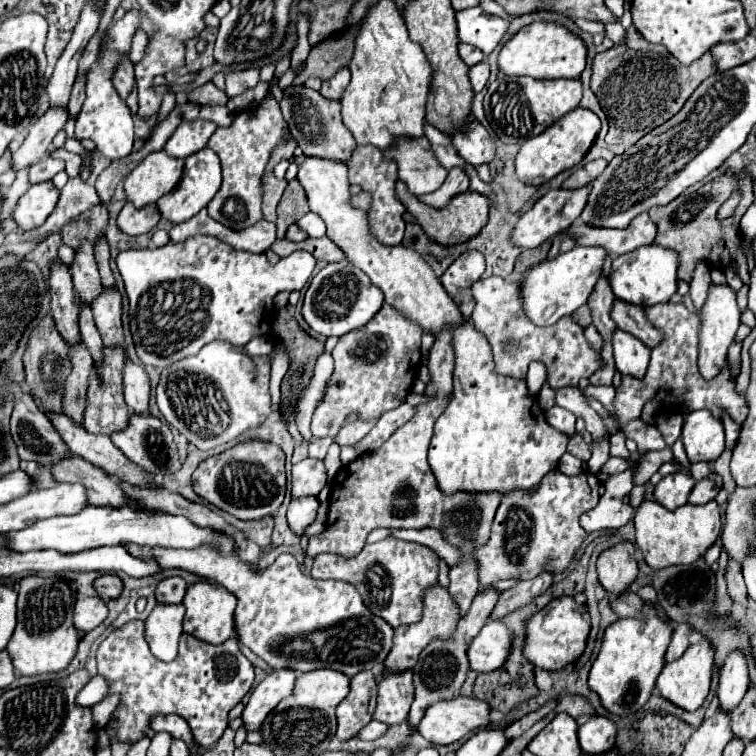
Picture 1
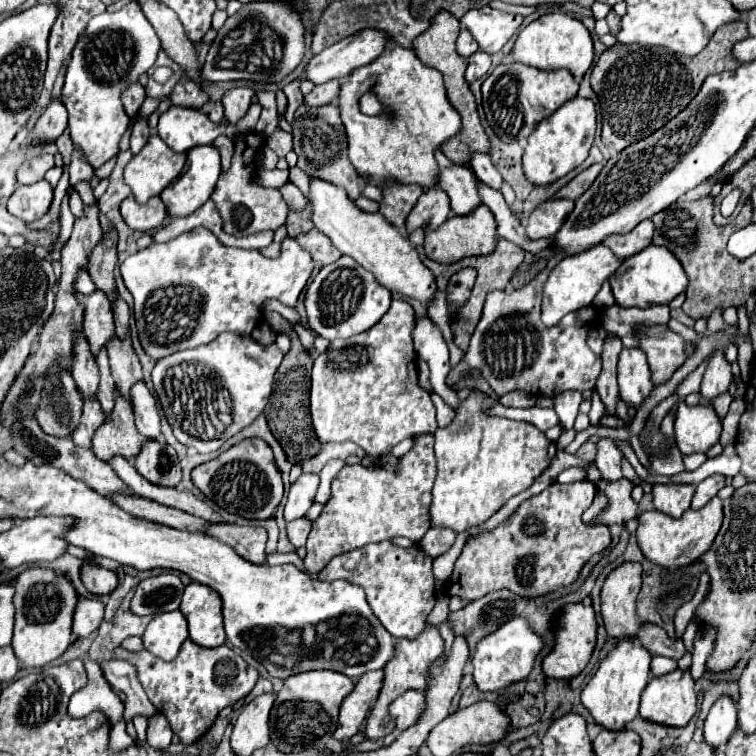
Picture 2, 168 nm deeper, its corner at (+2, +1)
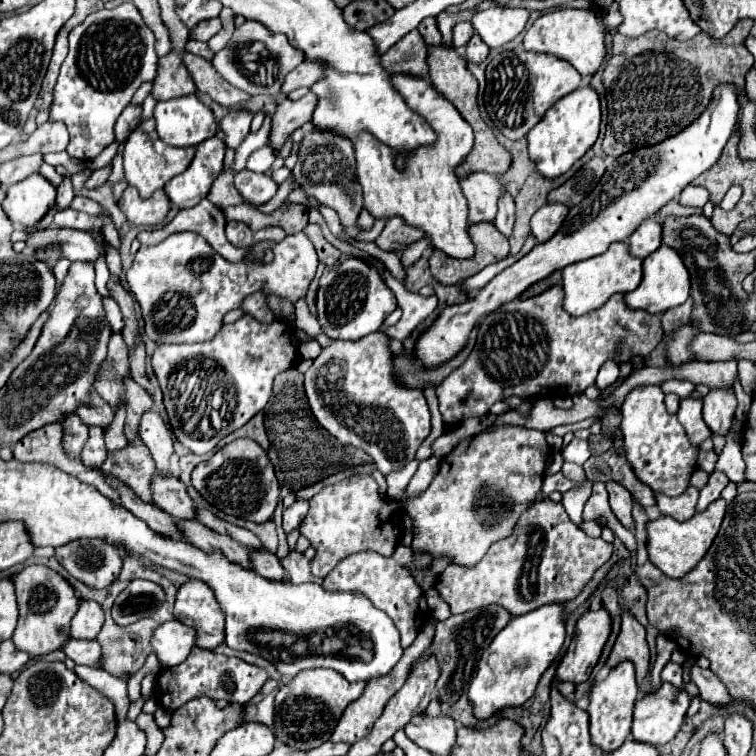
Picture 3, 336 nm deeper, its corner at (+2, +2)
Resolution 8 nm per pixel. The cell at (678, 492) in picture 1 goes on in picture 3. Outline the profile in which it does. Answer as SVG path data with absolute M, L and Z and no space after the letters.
M689 486L687 492L683 496L677 496L677 498L657 496L657 506L659 506L661 514L671 516L671 518L675 518L679 522L685 522L685 520L689 520L695 514L697 498L699 498L699 490Z

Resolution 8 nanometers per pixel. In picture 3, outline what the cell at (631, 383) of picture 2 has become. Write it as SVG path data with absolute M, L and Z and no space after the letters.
M639 386L639 388L635 388L627 394L627 398L621 406L621 430L623 430L623 438L625 438L627 462L631 464L635 476L639 478L639 482L647 484L657 494L665 494L665 496L683 494L685 488L689 486L691 474L697 468L699 446L689 442L685 428L677 420L677 414L667 412L667 408L663 404L663 392L661 392L659 386Z

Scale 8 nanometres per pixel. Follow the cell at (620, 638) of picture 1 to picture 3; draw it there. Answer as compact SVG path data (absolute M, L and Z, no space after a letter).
M623 662L617 668L609 672L609 676L603 682L597 682L591 688L591 704L587 708L589 712L589 728L591 728L591 744L599 746L603 754L609 754L617 750L629 736L631 736L631 712L637 700L639 688L635 682L635 668L631 662Z

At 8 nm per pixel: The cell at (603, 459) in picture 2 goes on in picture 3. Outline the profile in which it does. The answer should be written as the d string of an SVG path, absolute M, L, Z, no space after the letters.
M607 482L607 492L609 492L609 504L611 504L611 510L613 514L617 516L617 520L633 530L635 524L633 524L633 516L631 516L631 510L633 510L633 502L631 502L631 494L617 482Z

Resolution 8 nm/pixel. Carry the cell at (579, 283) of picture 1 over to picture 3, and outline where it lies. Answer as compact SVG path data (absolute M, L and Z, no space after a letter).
M615 242L609 246L605 254L595 258L587 258L563 268L563 290L565 290L565 304L571 316L583 316L601 308L613 294L627 294L635 290L643 278L643 260L631 256L627 242Z

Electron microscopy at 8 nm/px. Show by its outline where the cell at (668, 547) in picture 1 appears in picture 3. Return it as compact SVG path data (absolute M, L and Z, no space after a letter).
M719 498L715 500L705 512L695 514L691 520L687 522L677 522L669 516L661 516L653 522L647 524L647 550L649 550L649 560L669 578L683 578L689 570L693 570L697 566L697 562L707 554L713 538L719 532L721 520L725 516L725 500Z

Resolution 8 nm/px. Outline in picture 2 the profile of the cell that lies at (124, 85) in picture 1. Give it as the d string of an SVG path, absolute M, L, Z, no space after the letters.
M135 83L135 85L129 85L123 93L121 93L121 101L123 101L123 105L125 105L125 111L127 111L127 115L137 115L137 111L141 109L141 103L145 101L145 87L141 87L139 83Z

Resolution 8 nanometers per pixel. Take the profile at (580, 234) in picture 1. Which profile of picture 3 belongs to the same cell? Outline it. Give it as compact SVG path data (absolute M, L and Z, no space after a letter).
M643 220L643 224L627 240L631 254L637 258L647 258L651 252L655 252L661 246L661 232L663 232L661 222Z

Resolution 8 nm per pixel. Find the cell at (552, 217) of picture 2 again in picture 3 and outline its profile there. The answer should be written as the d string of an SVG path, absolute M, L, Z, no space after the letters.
M545 204L531 216L531 232L537 242L545 242L551 238L567 218L569 208L563 204Z

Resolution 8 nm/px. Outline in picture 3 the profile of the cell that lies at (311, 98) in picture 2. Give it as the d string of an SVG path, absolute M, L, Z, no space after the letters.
M311 92L297 102L293 102L289 98L275 96L275 104L277 104L277 108L275 108L275 114L271 116L269 146L277 154L283 148L285 140L293 134L293 130L301 128L305 122L311 120L311 112L315 110L317 98Z

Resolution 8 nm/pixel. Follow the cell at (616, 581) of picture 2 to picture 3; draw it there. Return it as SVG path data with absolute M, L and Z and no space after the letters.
M623 612L621 632L611 650L611 656L607 658L607 666L615 668L623 660L629 660L635 666L637 686L641 694L647 694L647 686L643 682L649 672L649 648L645 642L645 628L639 626L639 622L629 612Z

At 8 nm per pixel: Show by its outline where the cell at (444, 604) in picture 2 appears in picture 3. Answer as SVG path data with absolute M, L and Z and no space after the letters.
M429 620L429 622L421 628L421 632L419 632L419 636L415 638L415 642L403 652L403 658L399 660L399 664L397 664L387 676L381 676L381 678L375 678L375 680L369 680L369 682L367 682L363 696L361 696L359 700L355 700L355 704L349 704L349 706L347 706L347 712L343 712L339 724L335 726L335 732L331 734L331 742L355 744L357 740L365 738L365 736L371 732L375 720L383 714L385 704L391 700L391 696L395 696L395 692L399 692L399 688L403 688L403 684L405 684L407 676L409 676L411 666L413 666L413 664L421 658L421 654L429 648L429 644L431 644L431 640L433 640L433 632L435 632L435 630L433 630L433 628L435 628L435 622L437 622L437 620Z

